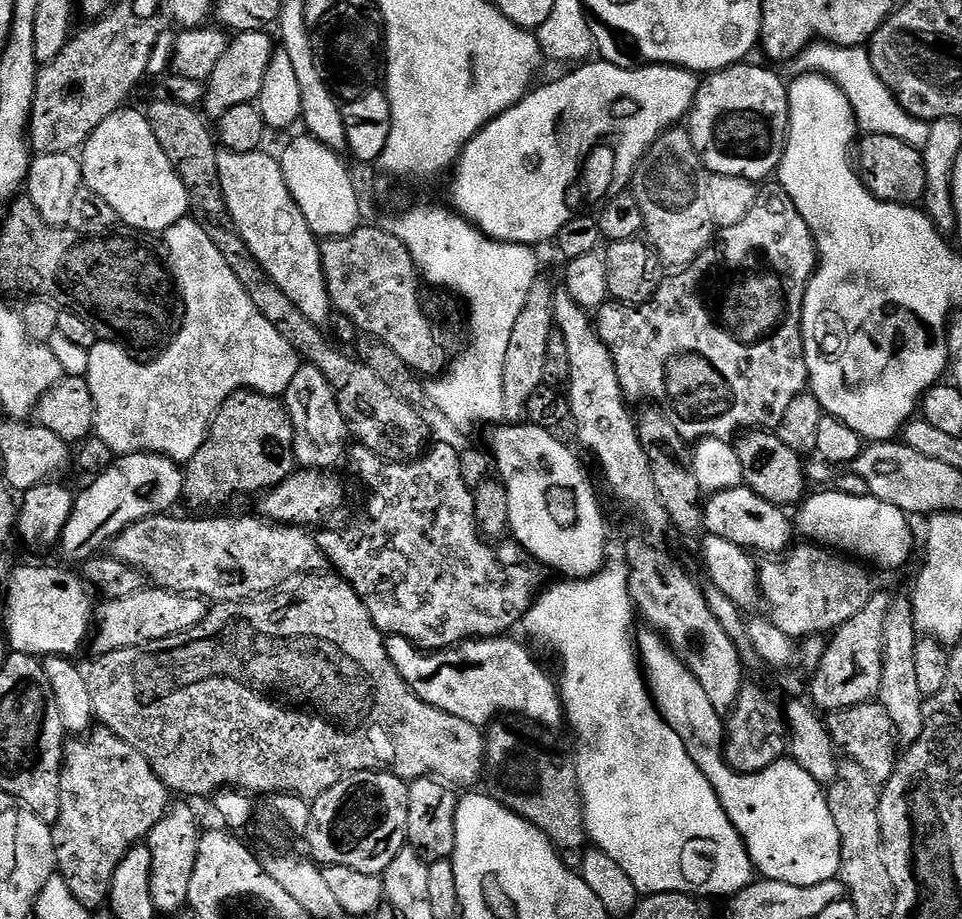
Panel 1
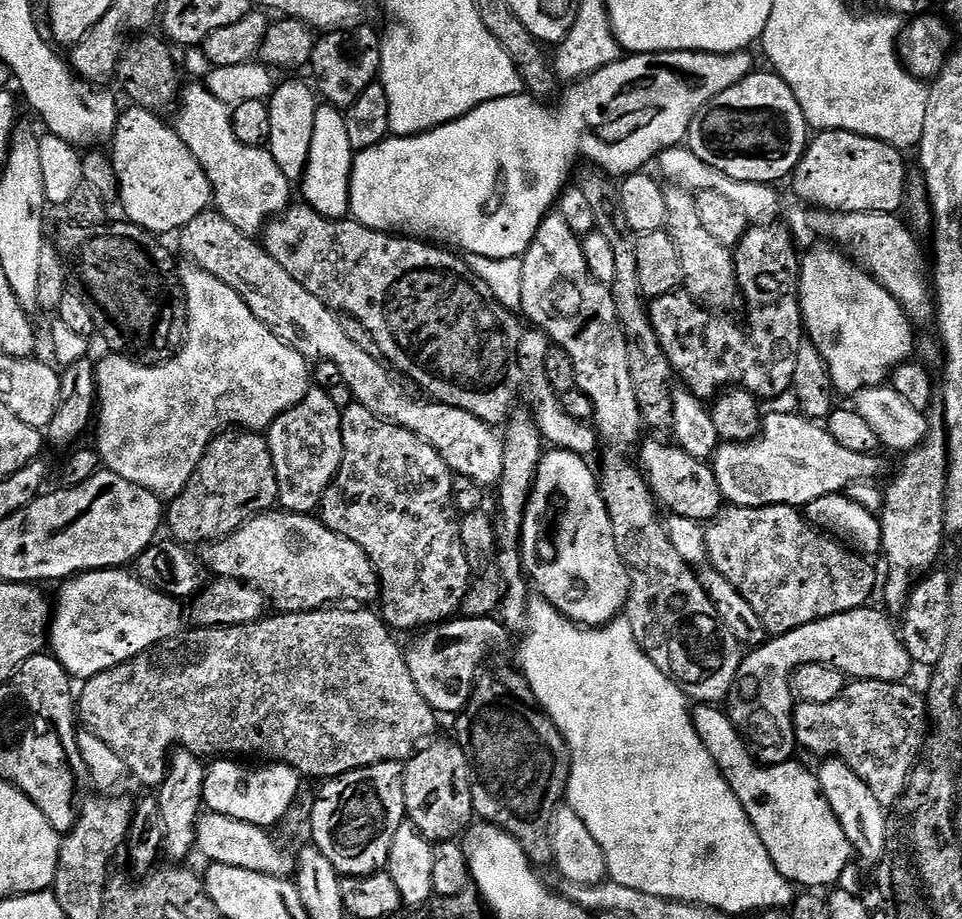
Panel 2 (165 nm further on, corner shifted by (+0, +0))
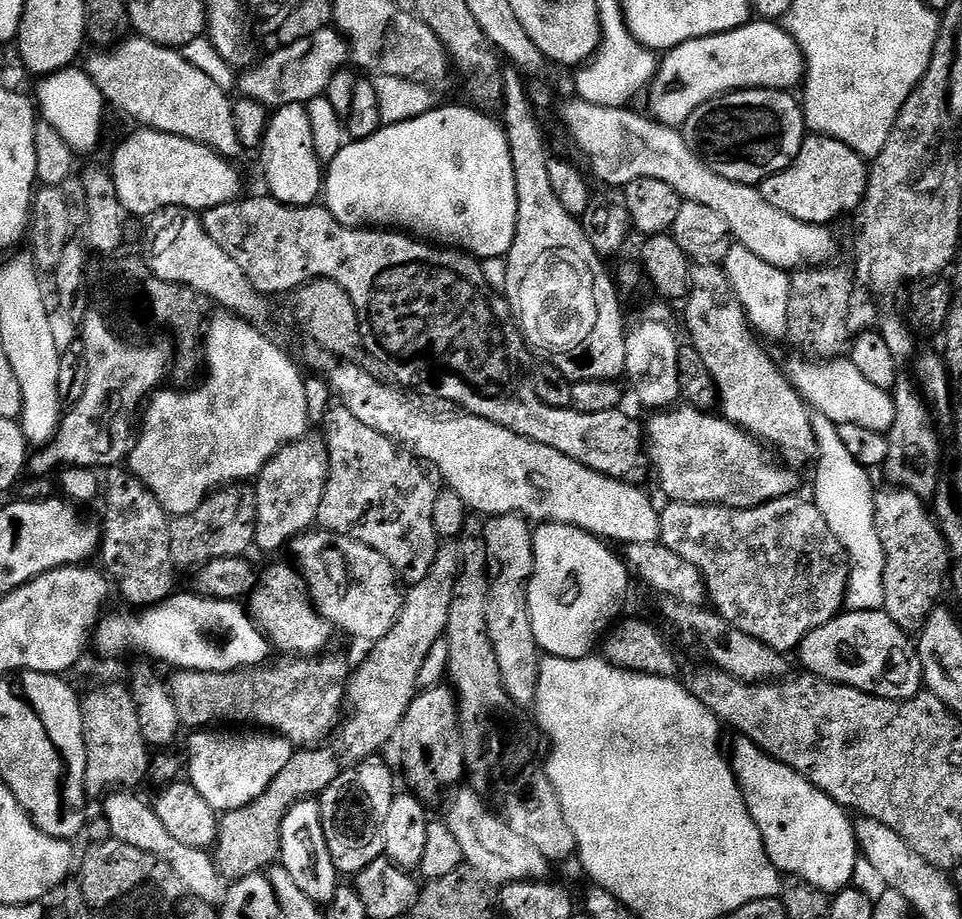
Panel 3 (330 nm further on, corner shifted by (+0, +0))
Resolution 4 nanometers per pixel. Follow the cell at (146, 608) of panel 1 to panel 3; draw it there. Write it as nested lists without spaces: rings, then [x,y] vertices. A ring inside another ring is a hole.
[[[291,563],[288,564],[272,564],[265,572],[259,573],[252,595],[247,597],[246,607],[252,621],[267,636],[277,653],[284,652],[280,654],[292,658],[323,656],[331,649],[328,647],[334,635],[332,623],[314,606],[304,577]]]

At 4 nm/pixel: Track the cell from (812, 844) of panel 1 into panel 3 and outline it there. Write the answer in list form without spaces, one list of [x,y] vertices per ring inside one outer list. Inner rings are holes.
[[[737,735],[735,739],[732,752],[730,748],[732,772],[750,810],[750,818],[762,834],[764,849],[773,866],[785,877],[797,876],[799,880],[810,882],[810,886],[818,886],[818,890],[829,894],[849,887],[853,883],[852,875],[856,872],[858,861],[856,830],[853,821],[848,821],[849,813],[835,804],[825,792],[815,788],[805,776],[766,755],[754,742],[750,742],[750,738]]]

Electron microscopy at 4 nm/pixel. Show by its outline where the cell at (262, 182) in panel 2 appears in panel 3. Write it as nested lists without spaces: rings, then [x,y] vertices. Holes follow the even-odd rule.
[[[124,38],[117,44],[120,44],[117,48],[96,50],[86,65],[88,79],[94,82],[94,86],[111,107],[113,104],[114,107],[121,108],[130,119],[137,120],[137,125],[198,142],[220,156],[236,158],[236,155],[241,155],[238,130],[234,130],[233,97],[218,86],[213,78],[192,66],[175,48],[163,48],[143,38]]]

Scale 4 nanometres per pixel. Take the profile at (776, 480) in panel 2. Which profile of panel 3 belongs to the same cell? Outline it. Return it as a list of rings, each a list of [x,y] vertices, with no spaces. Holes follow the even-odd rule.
[[[676,406],[653,416],[646,424],[646,451],[654,480],[656,476],[669,501],[753,508],[799,489],[799,475],[793,469],[781,463],[756,437],[719,415]]]

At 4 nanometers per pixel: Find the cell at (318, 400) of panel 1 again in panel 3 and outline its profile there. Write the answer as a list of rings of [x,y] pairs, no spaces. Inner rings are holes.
[[[309,434],[302,440],[288,444],[274,456],[255,477],[256,490],[256,542],[255,547],[264,552],[287,549],[297,536],[304,535],[317,523],[316,515],[322,506],[322,494],[328,481],[328,446],[323,435]]]

